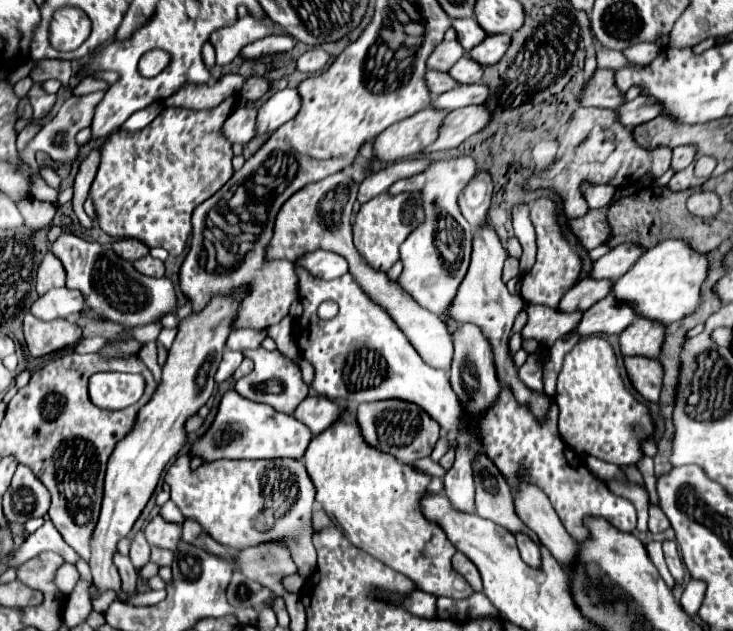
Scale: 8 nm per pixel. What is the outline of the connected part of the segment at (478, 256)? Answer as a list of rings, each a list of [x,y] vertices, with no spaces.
[[[482,226],[476,230],[474,234],[474,248],[472,248],[472,262],[468,268],[466,278],[462,280],[458,294],[450,306],[450,316],[456,322],[472,322],[476,326],[480,326],[480,330],[484,330],[484,336],[488,338],[490,346],[492,346],[492,356],[496,362],[496,376],[500,386],[508,386],[514,394],[514,398],[522,404],[528,406],[528,410],[532,410],[532,416],[542,422],[548,414],[548,406],[552,406],[552,398],[548,394],[540,394],[534,390],[528,390],[522,386],[518,374],[516,374],[516,366],[512,362],[512,354],[508,350],[508,338],[510,338],[510,328],[512,322],[516,318],[516,314],[524,308],[524,300],[520,296],[512,296],[506,288],[506,284],[502,282],[502,264],[506,260],[506,250],[500,242],[500,238],[496,236],[496,232],[490,226]]]

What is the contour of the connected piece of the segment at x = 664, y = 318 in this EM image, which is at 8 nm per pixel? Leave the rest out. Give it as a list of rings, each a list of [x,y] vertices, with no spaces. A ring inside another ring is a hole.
[[[670,238],[658,242],[646,250],[640,260],[614,282],[614,296],[622,302],[632,304],[640,316],[672,324],[684,316],[690,316],[700,306],[700,288],[708,276],[708,256],[692,250],[682,238]]]

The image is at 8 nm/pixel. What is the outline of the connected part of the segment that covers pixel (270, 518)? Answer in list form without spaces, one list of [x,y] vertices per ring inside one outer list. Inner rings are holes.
[[[178,456],[166,470],[164,480],[170,484],[170,494],[176,506],[186,518],[196,518],[202,530],[206,530],[216,542],[242,550],[268,540],[288,540],[292,550],[298,550],[298,544],[312,544],[312,508],[314,508],[314,486],[308,478],[308,472],[302,460],[294,458],[276,458],[276,460],[216,460],[204,464],[198,470],[190,470],[190,458]]]

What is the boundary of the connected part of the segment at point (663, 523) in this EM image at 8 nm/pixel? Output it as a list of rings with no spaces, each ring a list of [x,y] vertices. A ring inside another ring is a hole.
[[[650,502],[648,514],[650,514],[650,520],[648,520],[648,530],[650,532],[664,532],[666,528],[670,528],[671,525],[668,522],[668,518],[664,516],[664,512],[656,504]]]

